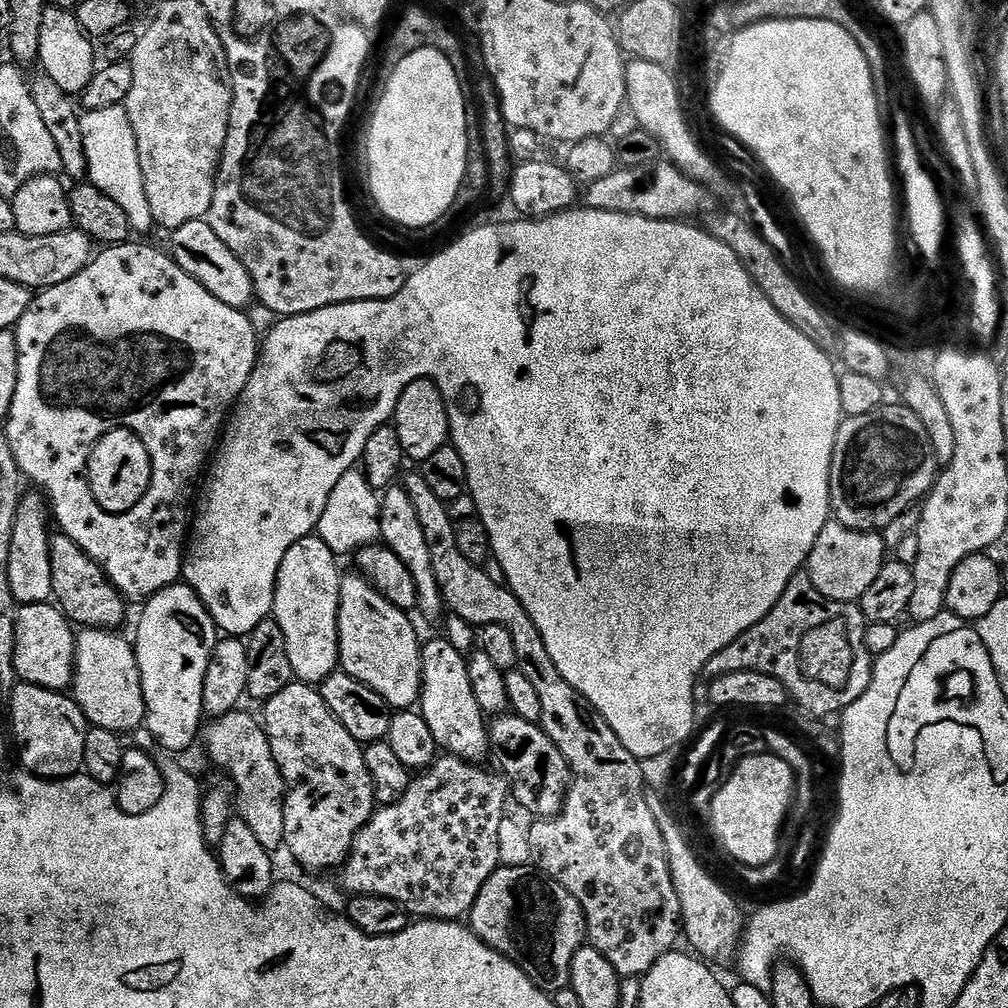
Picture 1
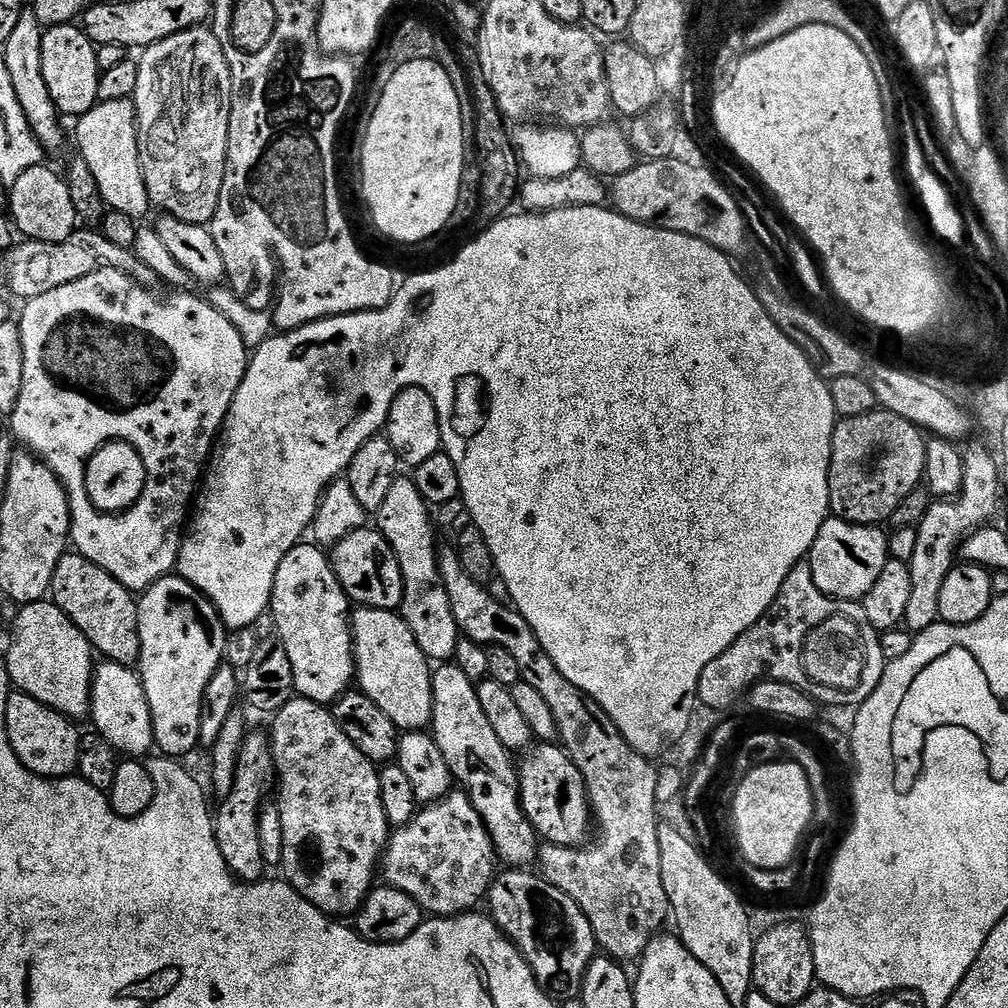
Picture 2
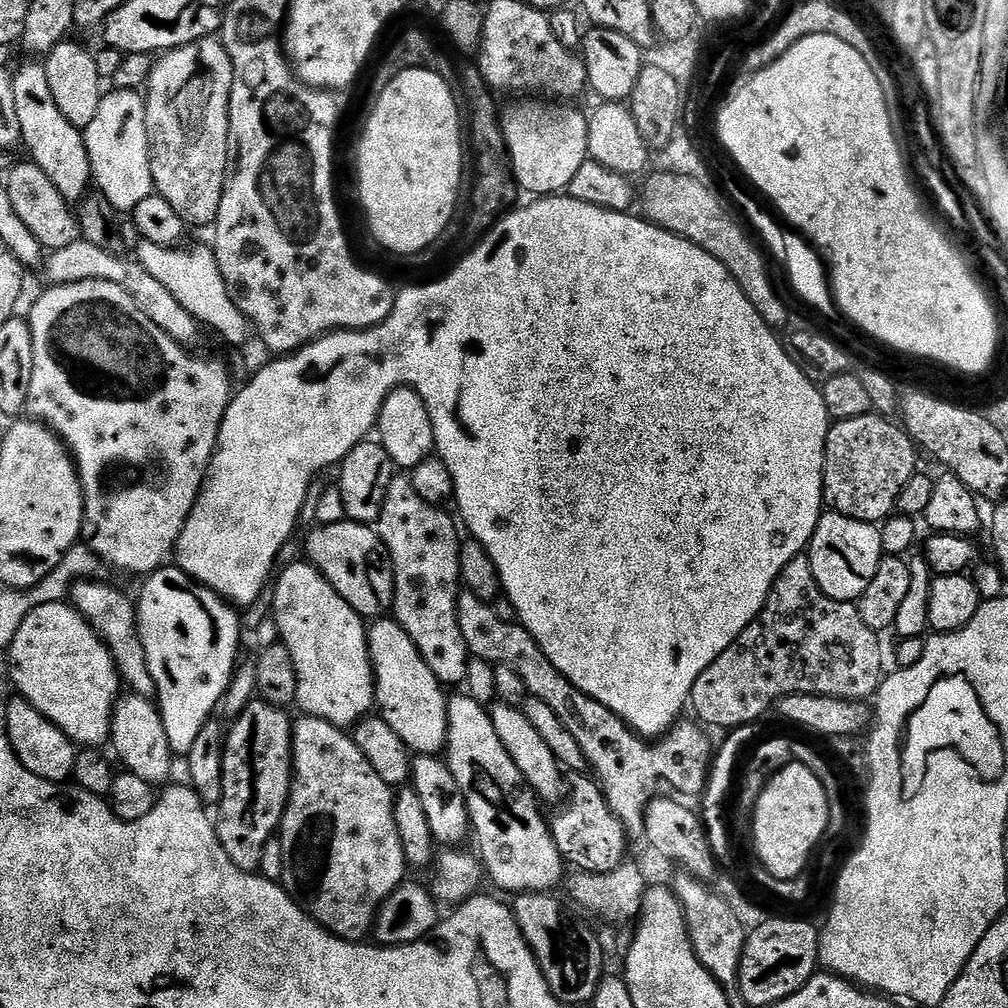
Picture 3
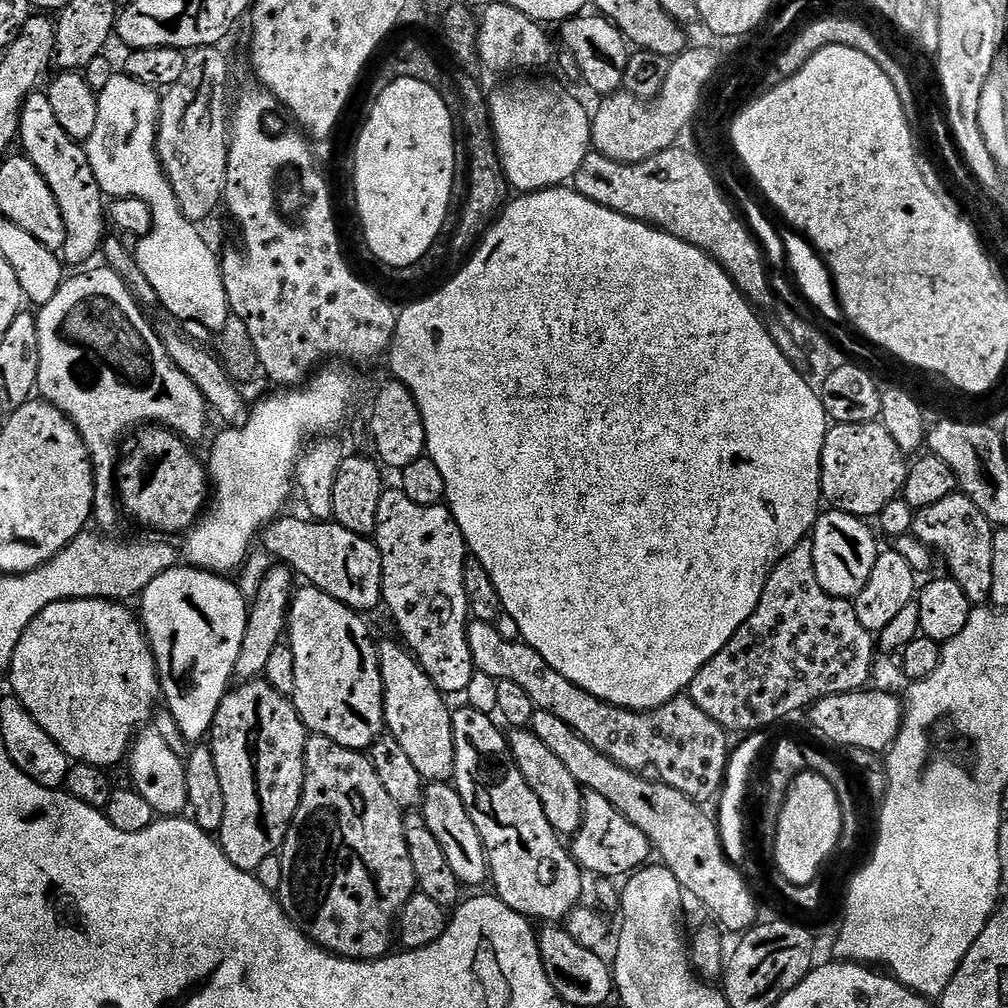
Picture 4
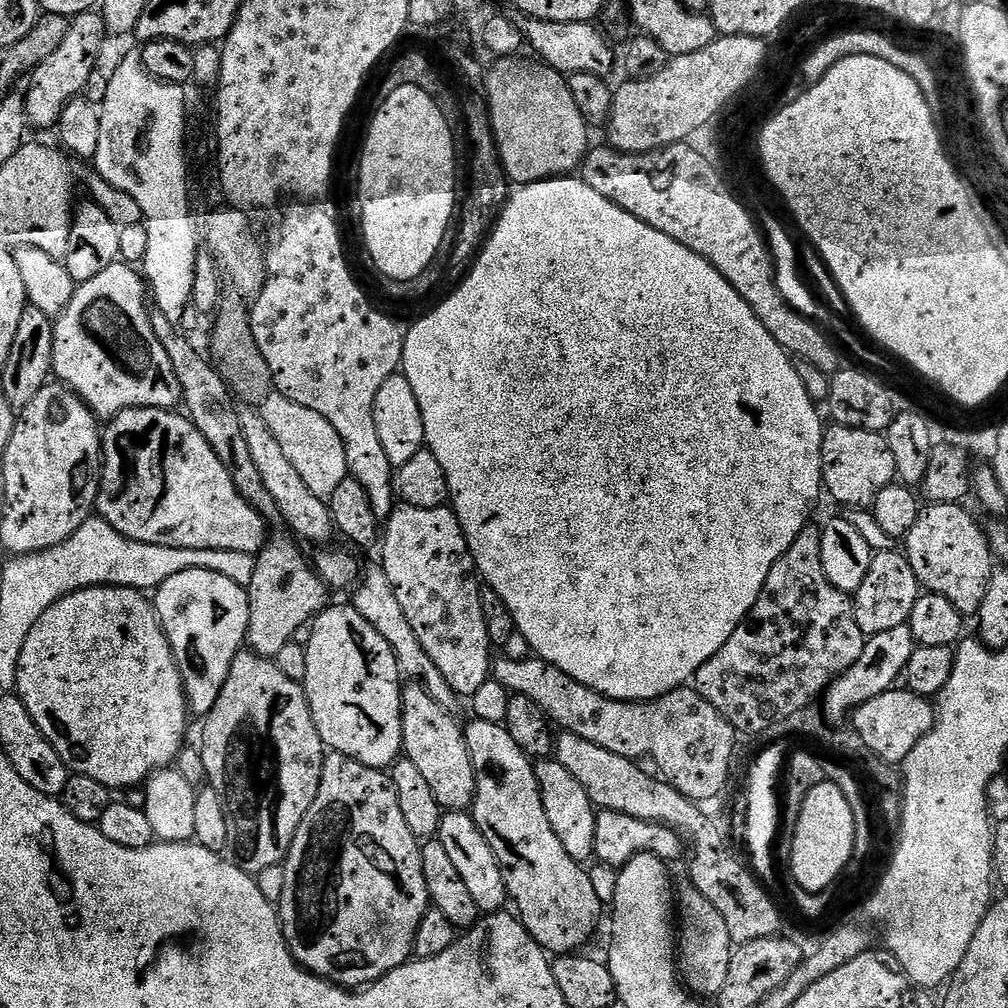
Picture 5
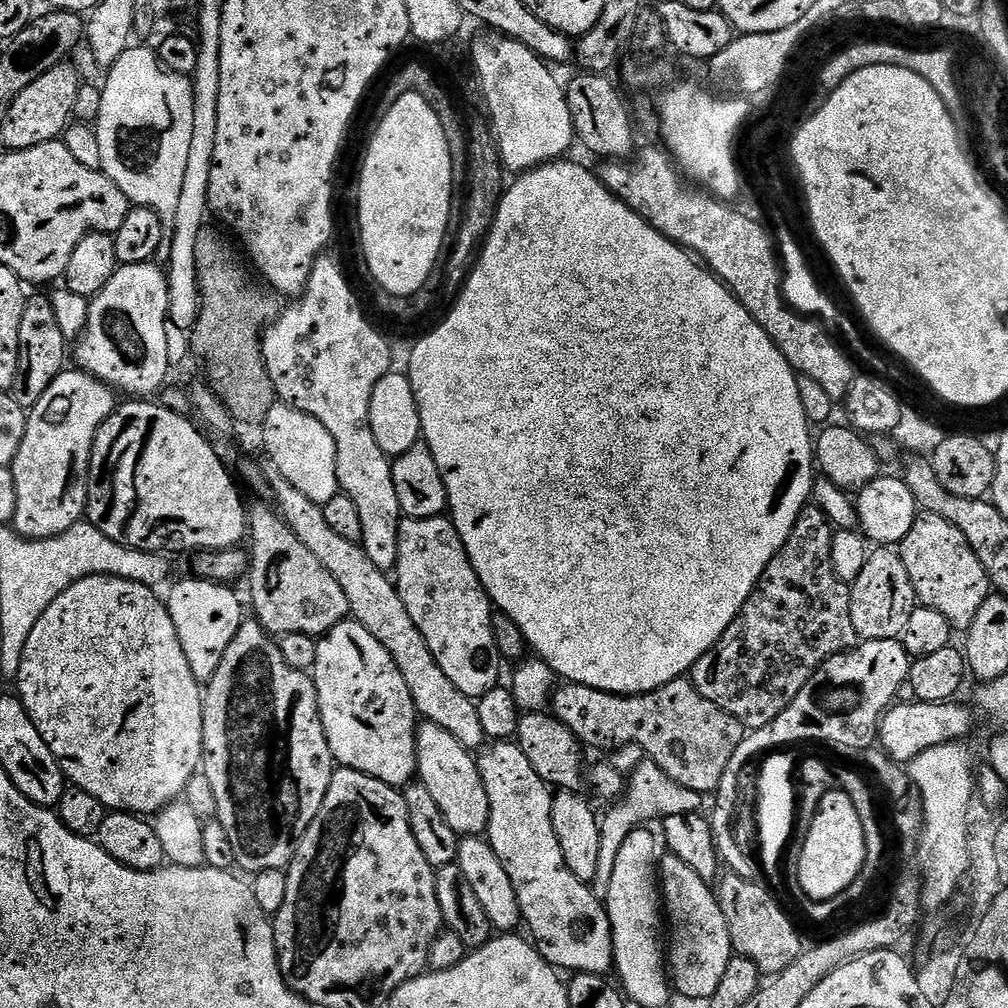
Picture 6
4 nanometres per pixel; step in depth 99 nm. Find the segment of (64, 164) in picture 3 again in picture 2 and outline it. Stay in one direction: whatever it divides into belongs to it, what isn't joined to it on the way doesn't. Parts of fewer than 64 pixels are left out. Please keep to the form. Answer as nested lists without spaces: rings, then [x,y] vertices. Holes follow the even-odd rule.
[[[24,10],[18,19],[18,26],[11,32],[10,38],[2,45],[2,59],[10,70],[11,84],[17,95],[17,104],[26,114],[30,130],[41,144],[45,153],[52,154],[64,144],[64,128],[62,117],[54,106],[54,98],[50,98],[50,90],[46,87],[46,78],[42,74],[42,38],[45,29],[38,22],[31,10]]]

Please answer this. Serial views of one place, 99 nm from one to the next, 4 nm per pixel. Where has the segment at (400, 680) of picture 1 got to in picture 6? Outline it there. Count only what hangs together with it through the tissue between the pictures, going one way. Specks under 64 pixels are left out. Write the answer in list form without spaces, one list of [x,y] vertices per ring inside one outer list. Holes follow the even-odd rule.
[[[424,722],[416,729],[416,771],[419,783],[430,790],[434,802],[446,814],[446,822],[457,836],[480,836],[487,833],[490,818],[490,798],[482,782],[477,757],[469,748],[462,746],[454,734],[442,730],[442,726]]]

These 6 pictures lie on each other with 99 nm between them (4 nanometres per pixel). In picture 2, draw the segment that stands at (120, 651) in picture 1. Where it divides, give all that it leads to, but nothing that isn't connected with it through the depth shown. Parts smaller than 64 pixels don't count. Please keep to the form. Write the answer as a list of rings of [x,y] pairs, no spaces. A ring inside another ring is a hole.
[[[111,662],[101,663],[95,665],[92,677],[91,727],[117,753],[128,758],[144,758],[148,751],[153,751],[156,739],[146,690],[140,683],[137,669]]]

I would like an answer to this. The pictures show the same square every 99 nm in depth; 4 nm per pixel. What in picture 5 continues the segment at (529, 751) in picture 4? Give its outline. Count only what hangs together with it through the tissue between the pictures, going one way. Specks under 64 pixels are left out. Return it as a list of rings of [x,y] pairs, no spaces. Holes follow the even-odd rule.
[[[540,758],[535,761],[538,790],[542,798],[542,810],[546,810],[546,822],[550,822],[550,830],[558,834],[558,842],[562,842],[562,850],[570,854],[570,858],[581,862],[591,861],[596,854],[594,846],[594,826],[598,811],[590,794],[582,790],[581,784],[574,779],[574,774],[566,770],[554,758]]]

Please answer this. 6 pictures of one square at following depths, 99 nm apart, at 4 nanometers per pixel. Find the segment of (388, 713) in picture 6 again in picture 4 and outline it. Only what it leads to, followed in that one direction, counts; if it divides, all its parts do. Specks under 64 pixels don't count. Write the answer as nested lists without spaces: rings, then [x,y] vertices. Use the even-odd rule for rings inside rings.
[[[311,586],[295,589],[288,605],[286,643],[294,650],[294,690],[290,697],[309,733],[325,736],[338,746],[364,752],[385,735],[384,683],[380,673],[380,653],[377,641],[361,613],[347,608],[338,598],[330,598],[322,590]]]

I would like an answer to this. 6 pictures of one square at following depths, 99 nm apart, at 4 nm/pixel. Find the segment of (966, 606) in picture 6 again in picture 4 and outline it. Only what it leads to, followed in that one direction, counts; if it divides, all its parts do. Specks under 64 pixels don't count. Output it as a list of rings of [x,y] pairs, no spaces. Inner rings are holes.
[[[959,490],[942,498],[942,502],[934,502],[934,506],[919,509],[912,517],[912,535],[917,536],[922,542],[926,542],[926,546],[936,553],[942,564],[948,567],[947,575],[950,579],[958,582],[958,586],[962,586],[966,598],[970,598],[973,605],[976,606],[987,605],[990,601],[990,585],[994,566],[993,531],[994,526],[988,521],[986,514],[982,514],[982,510],[978,510],[978,506],[974,506],[974,502],[970,502],[970,498]]]

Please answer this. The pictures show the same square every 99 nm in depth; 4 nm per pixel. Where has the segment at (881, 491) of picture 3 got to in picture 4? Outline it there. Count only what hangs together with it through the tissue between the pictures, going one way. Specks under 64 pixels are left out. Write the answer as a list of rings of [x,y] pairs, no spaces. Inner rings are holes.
[[[833,423],[828,429],[820,451],[820,491],[829,509],[861,518],[869,518],[868,516],[876,518],[890,501],[897,499],[903,493],[909,467],[906,453],[898,450],[898,442],[890,438],[890,430],[886,430],[883,424]]]

